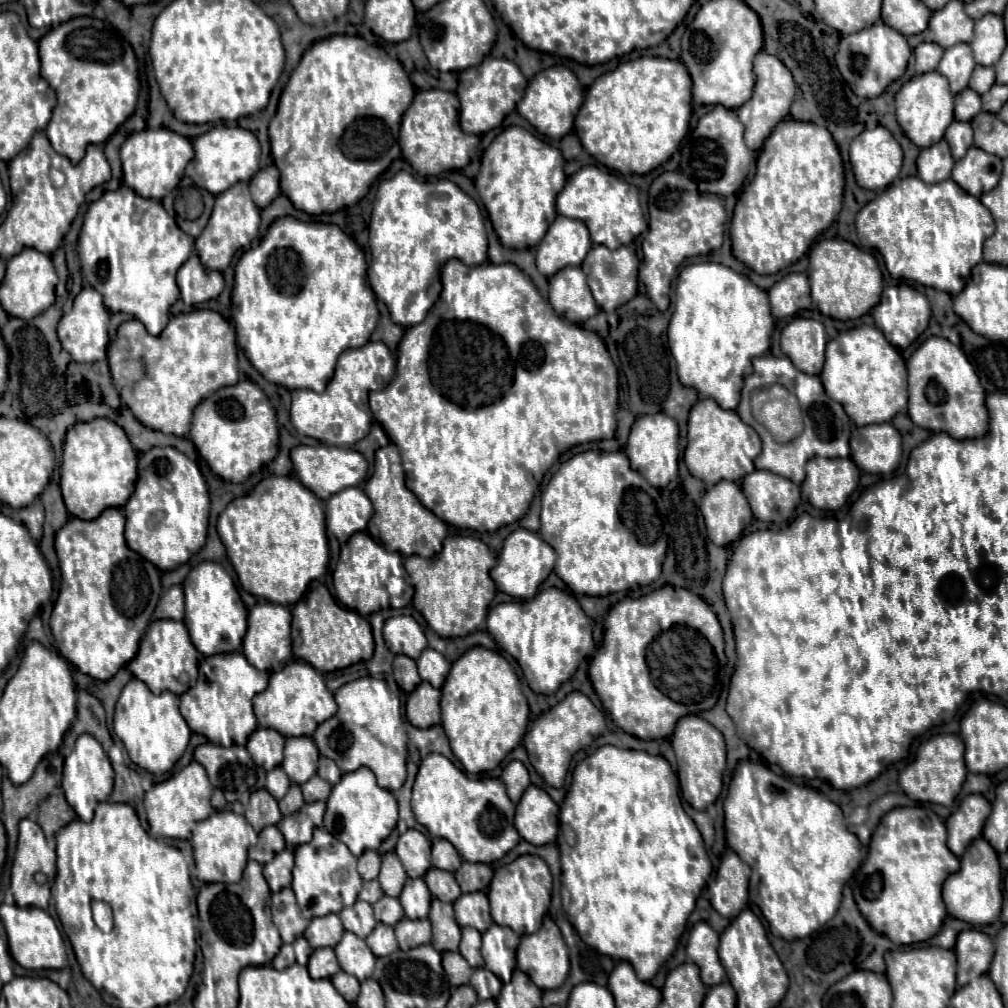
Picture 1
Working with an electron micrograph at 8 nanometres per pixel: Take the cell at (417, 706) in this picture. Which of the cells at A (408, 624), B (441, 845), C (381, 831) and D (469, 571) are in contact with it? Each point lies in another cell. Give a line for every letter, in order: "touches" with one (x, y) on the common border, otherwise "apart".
A: apart
B: apart
C: apart
D: apart

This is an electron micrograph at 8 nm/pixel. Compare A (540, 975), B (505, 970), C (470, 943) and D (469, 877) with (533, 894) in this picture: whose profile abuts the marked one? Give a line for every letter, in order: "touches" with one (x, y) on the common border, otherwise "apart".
A: touches (537, 930)
B: touches (507, 926)
C: apart
D: touches (490, 881)

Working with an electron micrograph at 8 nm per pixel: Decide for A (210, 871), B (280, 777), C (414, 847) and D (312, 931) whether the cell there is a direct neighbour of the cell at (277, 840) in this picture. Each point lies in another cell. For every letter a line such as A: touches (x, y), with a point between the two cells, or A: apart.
A: touches (252, 846)
B: apart
C: apart
D: apart

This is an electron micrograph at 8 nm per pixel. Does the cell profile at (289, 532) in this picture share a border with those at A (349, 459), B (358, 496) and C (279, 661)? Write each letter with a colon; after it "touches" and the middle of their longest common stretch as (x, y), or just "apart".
A: touches (308, 488)
B: touches (324, 513)
C: touches (274, 602)

